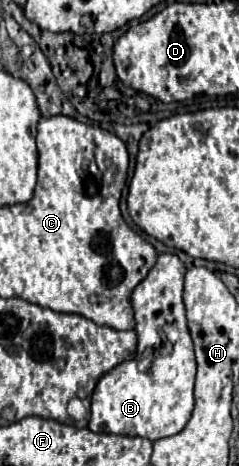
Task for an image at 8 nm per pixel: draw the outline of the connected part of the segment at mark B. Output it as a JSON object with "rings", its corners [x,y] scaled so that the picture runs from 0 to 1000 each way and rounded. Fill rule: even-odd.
{"rings":[[[674,543],[615,594],[565,616],[548,655],[573,693],[573,758],[556,775],[490,783],[414,813],[381,852],[381,925],[657,946],[757,929],[799,899],[824,779],[757,642],[766,594],[757,556],[724,543]]]}

